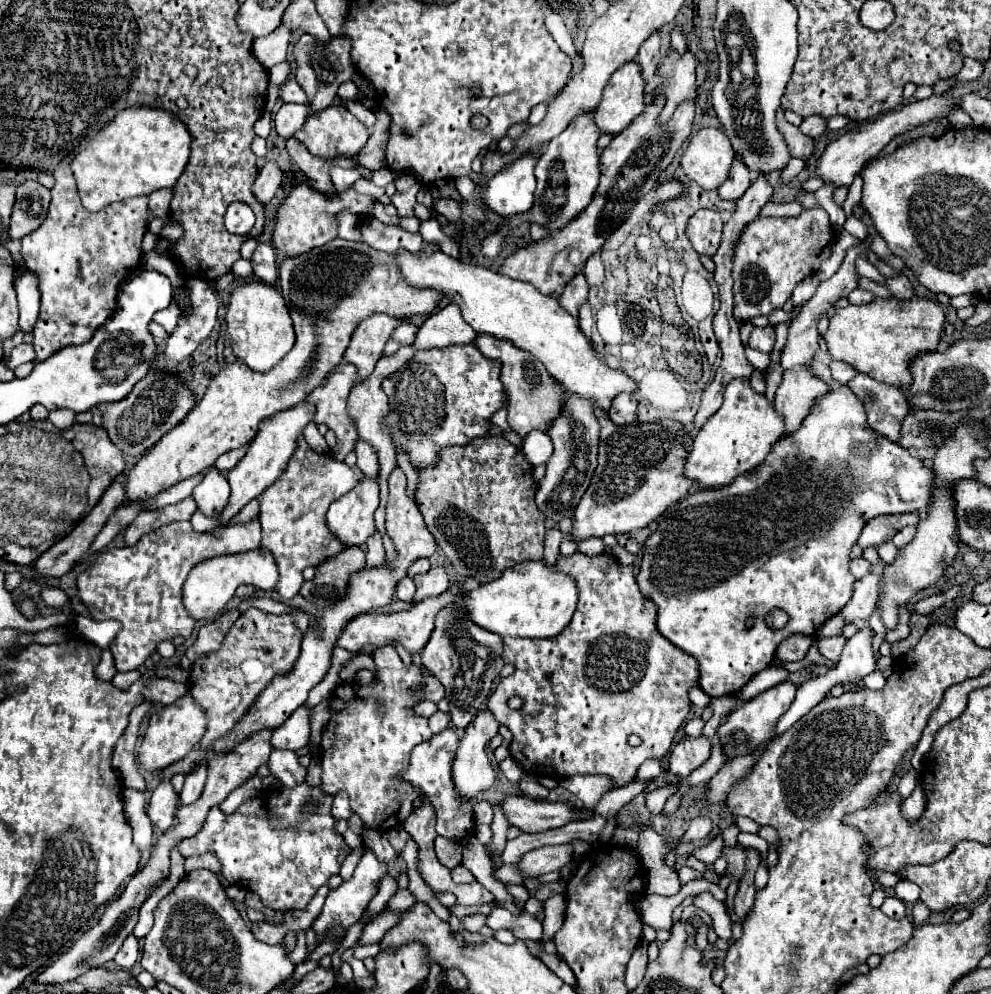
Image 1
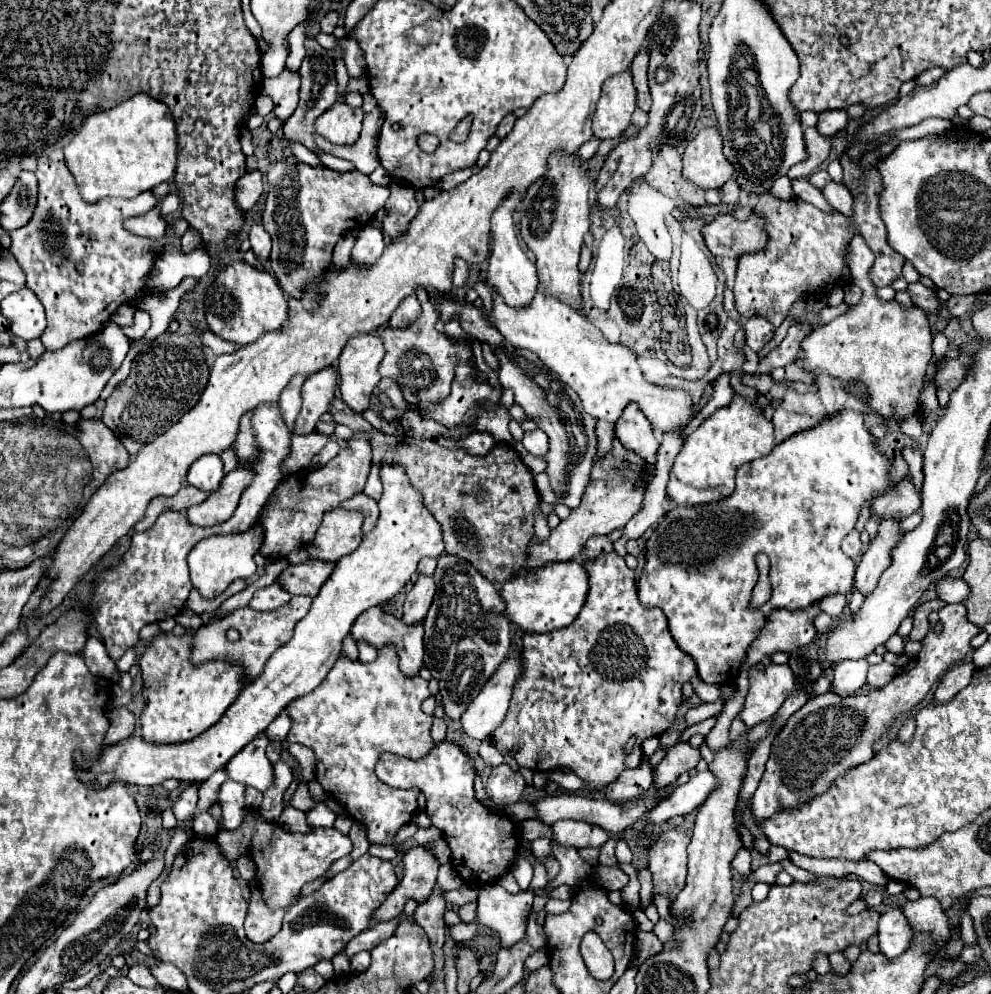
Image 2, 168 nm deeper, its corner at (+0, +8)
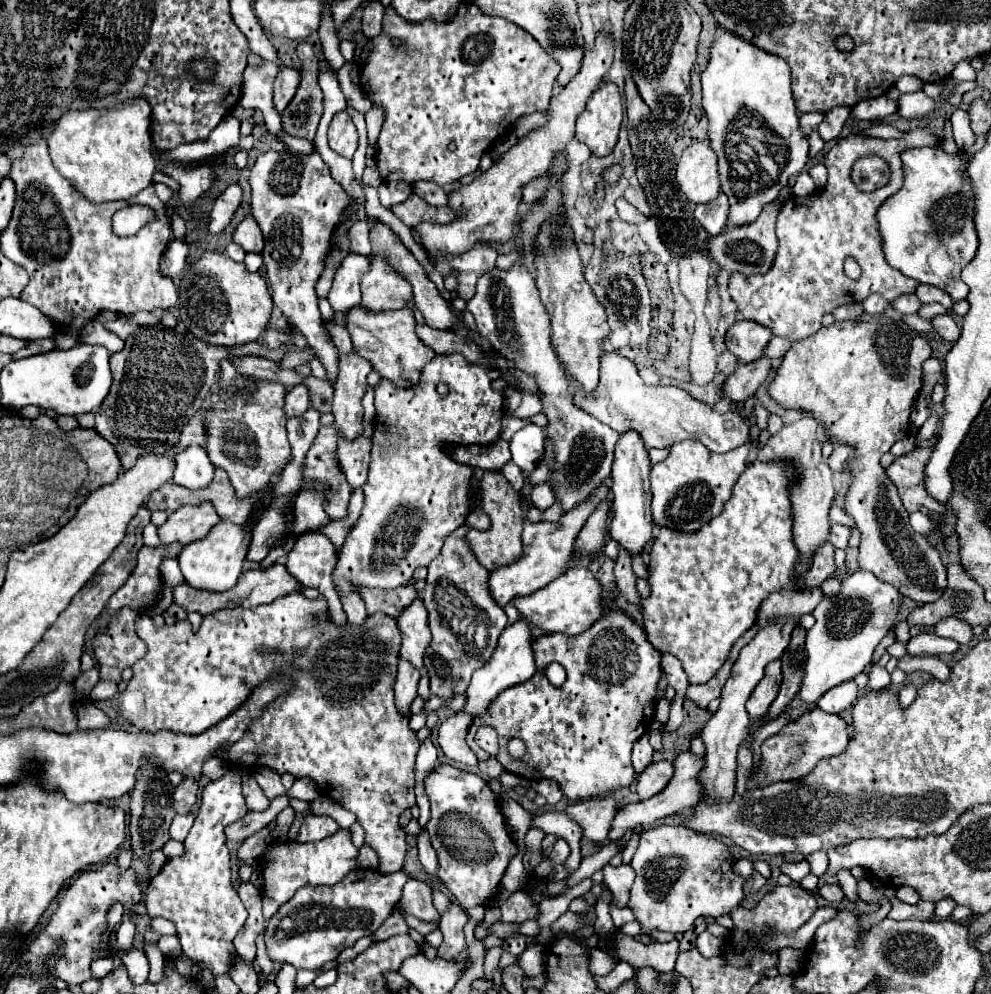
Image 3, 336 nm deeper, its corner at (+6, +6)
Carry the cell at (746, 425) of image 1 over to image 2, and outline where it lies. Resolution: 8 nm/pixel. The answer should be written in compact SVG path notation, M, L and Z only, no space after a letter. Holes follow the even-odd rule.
M733 394L729 406L715 410L705 418L697 430L693 430L675 464L667 484L667 496L675 504L705 504L729 496L735 490L735 472L741 464L767 456L773 450L773 422L765 418L763 410L751 404L741 394Z

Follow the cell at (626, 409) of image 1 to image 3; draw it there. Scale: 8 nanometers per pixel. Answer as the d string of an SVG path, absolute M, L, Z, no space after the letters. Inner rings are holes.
M625 432L621 434L617 448L615 448L615 460L613 460L613 518L611 518L611 538L623 548L627 554L637 556L643 552L643 548L653 540L651 530L651 490L649 490L649 454L643 446L643 440L637 436L637 432Z

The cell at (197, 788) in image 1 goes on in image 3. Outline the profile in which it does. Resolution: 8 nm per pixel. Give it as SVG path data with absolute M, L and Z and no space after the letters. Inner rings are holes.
M175 816L173 824L171 824L171 830L169 830L171 838L183 842L185 836L189 834L191 826L193 826L193 820L195 820L195 816Z

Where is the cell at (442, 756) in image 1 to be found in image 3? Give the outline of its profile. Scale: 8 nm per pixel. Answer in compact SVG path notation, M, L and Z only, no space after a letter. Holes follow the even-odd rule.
M439 766L433 770L425 780L425 792L431 802L429 834L437 850L439 880L465 910L489 906L499 890L509 860L519 852L519 846L505 828L499 796L481 776L453 766Z

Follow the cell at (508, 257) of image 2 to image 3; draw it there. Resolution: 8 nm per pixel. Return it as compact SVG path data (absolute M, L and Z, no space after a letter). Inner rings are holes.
M515 262L509 272L493 268L491 272L483 274L483 278L477 282L475 298L467 302L467 310L475 316L477 332L487 338L501 356L511 360L517 370L535 380L543 402L543 414L547 416L547 438L553 442L555 450L553 494L555 500L561 500L561 508L569 512L573 506L589 500L599 486L611 488L613 450L619 434L581 408L573 406L573 394L569 392L565 372L561 370L551 346L551 320L539 300L529 268Z

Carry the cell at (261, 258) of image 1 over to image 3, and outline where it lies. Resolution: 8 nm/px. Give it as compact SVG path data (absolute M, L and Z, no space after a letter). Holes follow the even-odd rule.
M249 214L245 216L233 232L233 242L239 244L245 252L261 252L263 250L263 236L261 228L255 218Z

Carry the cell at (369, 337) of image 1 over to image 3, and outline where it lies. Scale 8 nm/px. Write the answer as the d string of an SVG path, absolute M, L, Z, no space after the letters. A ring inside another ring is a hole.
M357 352L339 358L339 376L335 382L331 414L335 416L335 426L345 440L355 440L361 436L361 398L367 388L367 374L371 370L371 362L361 358Z

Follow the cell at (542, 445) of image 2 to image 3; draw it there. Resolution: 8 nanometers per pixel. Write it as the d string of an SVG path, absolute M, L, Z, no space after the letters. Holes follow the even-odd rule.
M527 424L509 442L511 460L523 470L523 474L531 474L545 454L545 440L543 430L535 424Z

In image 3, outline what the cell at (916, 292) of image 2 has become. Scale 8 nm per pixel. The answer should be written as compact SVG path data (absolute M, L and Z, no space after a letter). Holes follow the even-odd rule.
M949 314L935 316L935 318L931 320L931 324L933 324L935 332L937 332L945 342L957 342L961 330L959 330L959 326L955 324L955 320L953 320Z

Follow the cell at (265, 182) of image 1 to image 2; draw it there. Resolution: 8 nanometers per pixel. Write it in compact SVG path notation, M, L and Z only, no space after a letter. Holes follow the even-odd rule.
M259 170L247 172L245 176L239 178L239 182L235 186L235 192L237 192L237 204L239 204L239 208L245 210L245 212L251 210L253 204L263 194L263 174Z

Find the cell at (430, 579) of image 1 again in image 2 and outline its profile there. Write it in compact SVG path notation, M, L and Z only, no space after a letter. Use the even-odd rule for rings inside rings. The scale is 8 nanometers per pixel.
M419 574L411 592L407 592L405 606L403 606L403 620L407 624L415 624L425 618L431 602L435 596L435 578Z

